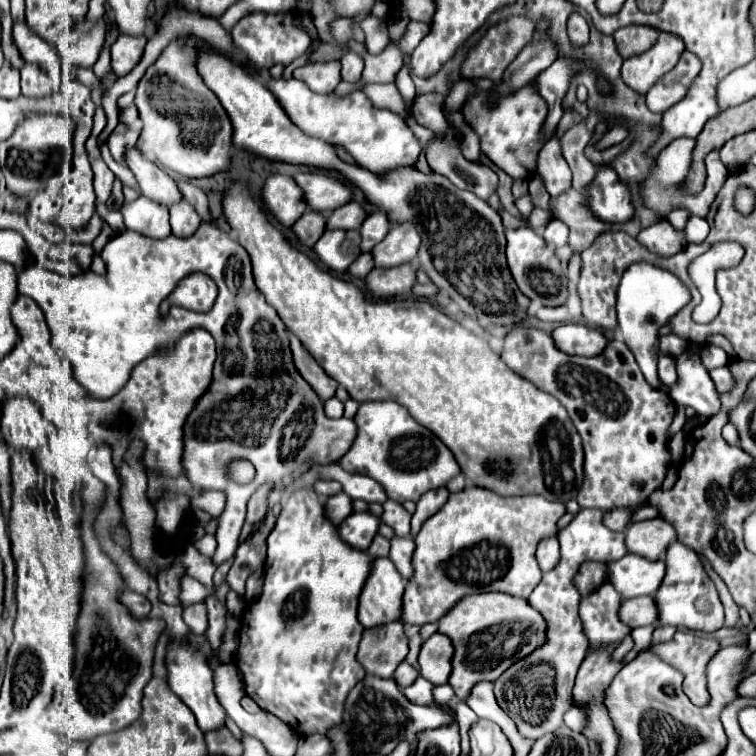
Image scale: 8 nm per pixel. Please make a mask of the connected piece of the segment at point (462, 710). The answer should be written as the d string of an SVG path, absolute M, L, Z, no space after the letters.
M458 703L456 705L456 719L458 719L458 727L460 727L461 736L461 753L468 754L470 752L470 738L468 732L470 725L478 721L476 713L466 705L466 703Z

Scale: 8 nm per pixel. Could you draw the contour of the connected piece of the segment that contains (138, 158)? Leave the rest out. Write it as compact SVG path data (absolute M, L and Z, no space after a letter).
M136 147L124 153L124 165L138 179L142 195L150 197L152 201L160 201L162 205L172 205L182 199L176 181L168 173L164 173L152 159L146 159L146 155Z

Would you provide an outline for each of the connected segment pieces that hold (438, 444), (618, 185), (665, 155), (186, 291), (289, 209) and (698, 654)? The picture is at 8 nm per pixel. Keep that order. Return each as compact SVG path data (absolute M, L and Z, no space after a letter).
M396 401L362 403L356 417L358 435L352 449L340 459L340 465L352 473L362 473L378 481L390 499L418 501L426 491L442 487L460 473L452 451L426 427L418 425L410 413Z
M606 165L598 167L592 185L586 189L586 205L606 223L626 223L636 211L630 185L620 181L614 169Z
M680 137L680 139L674 139L668 147L664 147L660 151L658 161L656 161L656 165L652 169L652 175L646 181L644 191L642 191L644 193L644 199L646 199L646 205L652 211L658 211L658 213L662 213L666 217L674 207L686 207L690 211L698 211L700 217L706 217L708 207L712 205L712 201L716 199L718 191L722 189L722 185L724 185L724 181L728 177L728 171L726 171L726 167L720 161L718 151L708 153L706 159L704 159L704 163L706 163L706 183L704 183L704 189L698 191L698 193L688 193L686 187L684 187L684 181L686 181L686 175L688 175L688 163L692 163L694 145L696 145L694 139Z
M192 273L180 281L180 285L174 289L174 293L170 297L162 301L160 315L166 317L172 305L180 305L190 311L206 313L212 309L216 295L218 295L216 283L210 277L206 277L202 273Z
M272 175L264 185L262 197L286 227L294 225L308 209L308 205L304 205L304 193L300 193L300 187L288 175Z
M678 631L672 641L652 647L652 653L682 671L686 681L682 683L684 693L694 705L708 705L710 697L706 689L706 665L718 649L720 643L712 637L698 637Z

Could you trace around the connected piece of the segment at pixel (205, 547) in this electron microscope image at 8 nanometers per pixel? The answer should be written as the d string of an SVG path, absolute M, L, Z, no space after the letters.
M204 535L196 541L192 541L192 545L198 549L198 553L202 553L206 557L212 557L214 549L216 549L216 539L214 539L214 535Z

